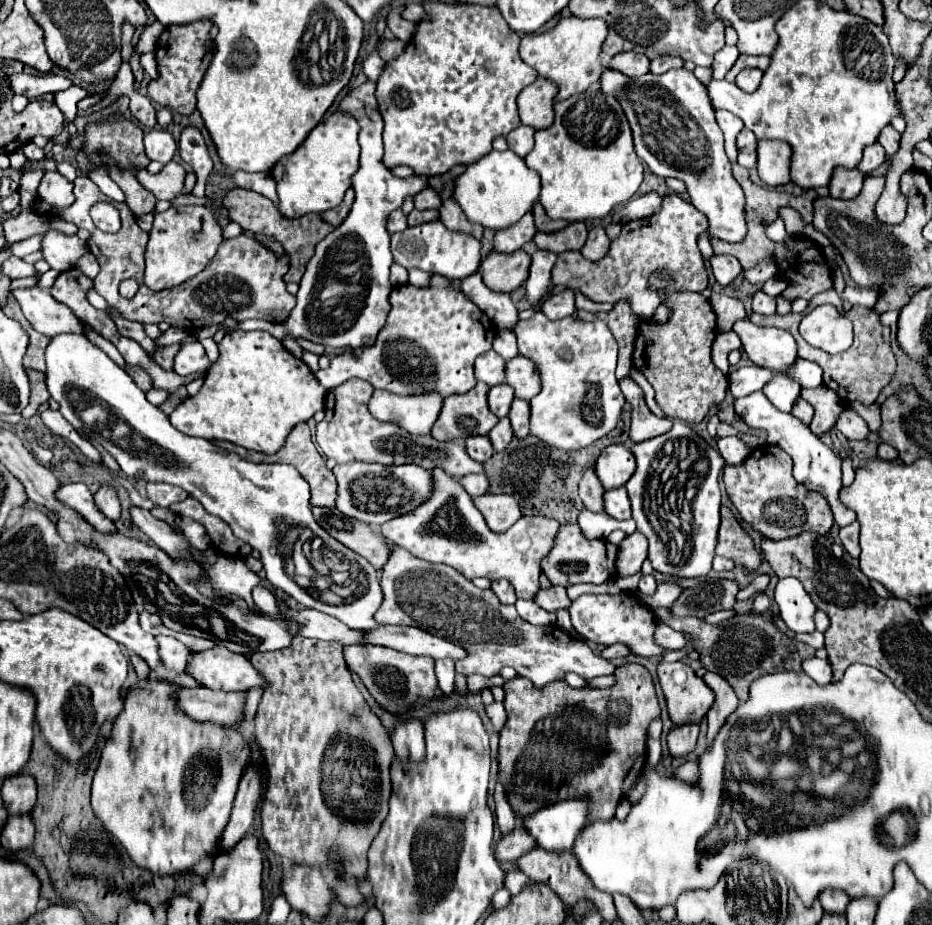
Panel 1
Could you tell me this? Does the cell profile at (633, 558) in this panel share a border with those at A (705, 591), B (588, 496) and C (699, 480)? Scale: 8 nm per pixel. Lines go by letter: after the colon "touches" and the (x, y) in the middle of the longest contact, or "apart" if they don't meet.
A: apart
B: apart
C: touches (647, 540)

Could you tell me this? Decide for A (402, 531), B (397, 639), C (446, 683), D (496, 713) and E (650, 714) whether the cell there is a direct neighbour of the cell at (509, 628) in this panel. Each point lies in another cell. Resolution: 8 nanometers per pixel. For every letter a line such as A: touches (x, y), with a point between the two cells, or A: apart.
A: touches (432, 562)
B: touches (433, 634)
C: touches (454, 667)
D: apart
E: touches (536, 686)

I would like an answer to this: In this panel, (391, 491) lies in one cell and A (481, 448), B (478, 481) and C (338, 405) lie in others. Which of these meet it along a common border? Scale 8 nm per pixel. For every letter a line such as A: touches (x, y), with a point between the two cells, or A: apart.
A: apart
B: apart
C: touches (385, 465)

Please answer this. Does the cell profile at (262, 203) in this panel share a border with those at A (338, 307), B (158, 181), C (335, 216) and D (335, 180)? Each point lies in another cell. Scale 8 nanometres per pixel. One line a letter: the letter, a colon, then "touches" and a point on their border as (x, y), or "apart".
A: touches (312, 254)
B: apart
C: touches (327, 221)
D: touches (295, 218)

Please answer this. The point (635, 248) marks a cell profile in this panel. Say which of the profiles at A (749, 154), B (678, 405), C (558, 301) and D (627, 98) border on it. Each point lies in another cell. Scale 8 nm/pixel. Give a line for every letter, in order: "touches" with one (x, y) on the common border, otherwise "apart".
A: apart
B: touches (668, 286)
C: touches (561, 287)
D: touches (702, 213)

